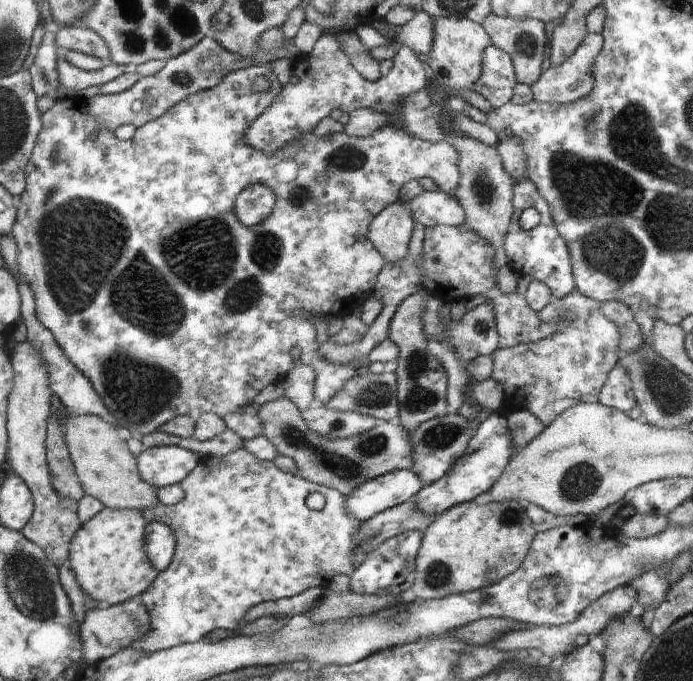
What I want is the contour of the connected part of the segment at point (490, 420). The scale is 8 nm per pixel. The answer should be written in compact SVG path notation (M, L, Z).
M504 411L492 413L478 426L476 433L468 442L467 453L457 461L448 474L444 474L437 482L424 488L416 494L416 504L424 514L438 514L452 509L454 506L471 502L478 495L488 493L502 476L504 468L514 454L512 438L508 429L508 420Z

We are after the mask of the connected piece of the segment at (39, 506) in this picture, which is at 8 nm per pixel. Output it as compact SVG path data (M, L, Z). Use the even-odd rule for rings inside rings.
M30 341L15 343L12 348L12 362L16 362L16 394L12 394L12 406L7 406L7 434L12 434L12 473L22 478L34 496L35 511L31 521L20 530L21 534L40 546L47 558L56 567L70 560L70 547L75 534L82 528L78 516L78 502L64 498L54 490L46 459L46 420L54 408L50 408L50 372L40 358L40 352Z

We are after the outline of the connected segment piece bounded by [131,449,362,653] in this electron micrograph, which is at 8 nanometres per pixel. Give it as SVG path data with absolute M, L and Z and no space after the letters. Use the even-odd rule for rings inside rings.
M245 449L227 453L226 456L220 456L220 458L201 458L198 466L188 474L187 478L184 478L180 486L184 490L184 498L178 504L162 505L160 503L158 506L150 506L148 510L141 512L141 515L147 522L162 522L170 526L176 538L177 546L174 557L170 564L168 564L168 568L158 573L156 580L152 582L151 586L148 586L148 590L144 590L144 593L139 595L140 601L144 604L146 610L148 610L150 626L148 626L146 634L132 642L131 646L138 648L138 650L156 653L160 650L164 651L165 649L184 645L185 643L199 642L205 639L205 635L215 629L237 630L240 622L244 622L244 618L248 616L248 612L254 606L267 601L278 601L287 597L294 597L312 588L326 588L333 577L337 575L350 576L355 570L354 560L352 560L354 558L352 556L352 536L356 536L356 532L360 530L362 522L356 520L356 518L352 518L352 514L348 514L346 497L340 494L338 490L316 485L301 478L299 475L286 474L278 470L272 461L259 460ZM314 492L322 494L325 498L326 504L324 504L324 508L320 511L311 510L306 504L307 497Z

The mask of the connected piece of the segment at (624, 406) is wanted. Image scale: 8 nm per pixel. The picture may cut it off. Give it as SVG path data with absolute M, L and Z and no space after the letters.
M616 366L606 378L598 394L598 403L628 414L637 406L632 393L632 384L628 372L622 366Z

